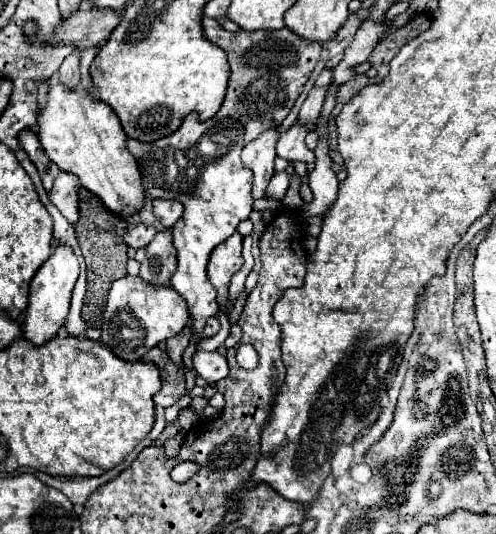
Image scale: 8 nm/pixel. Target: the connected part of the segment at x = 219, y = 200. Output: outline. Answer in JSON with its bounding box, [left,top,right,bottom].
[127,113,253,343]

